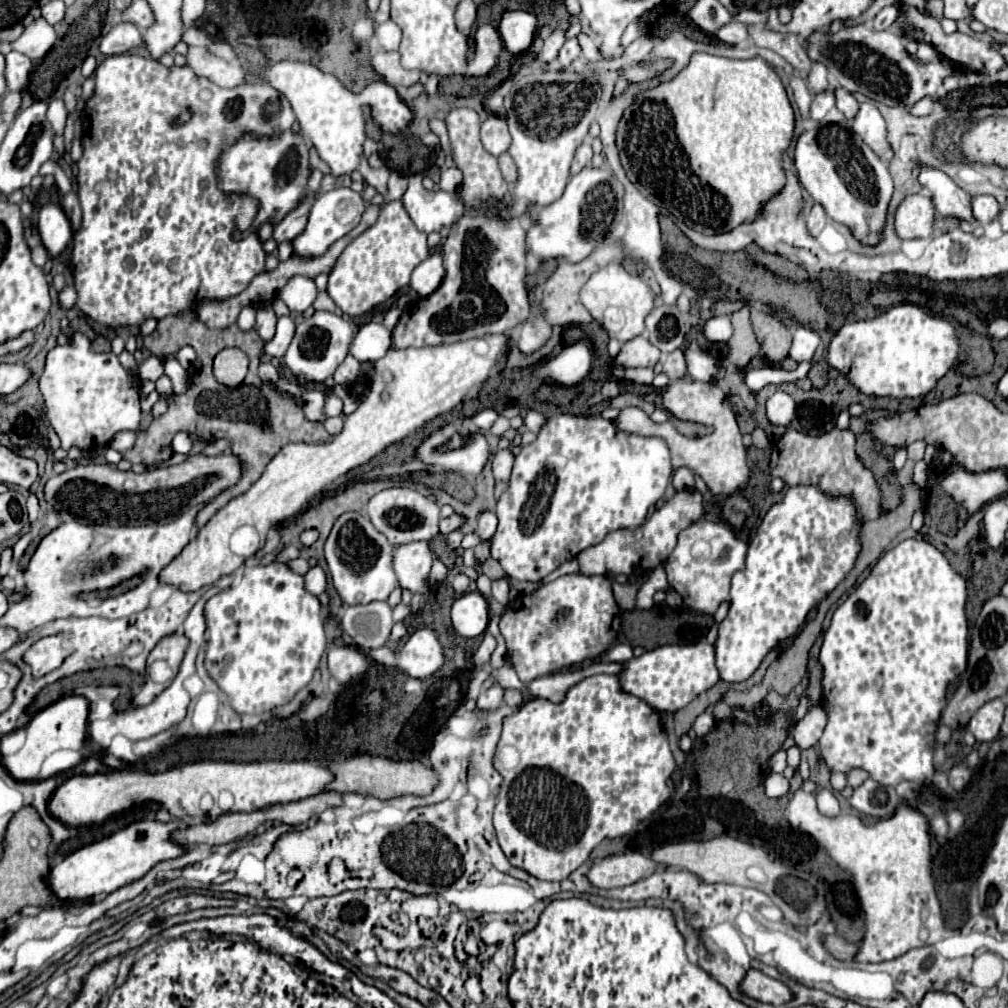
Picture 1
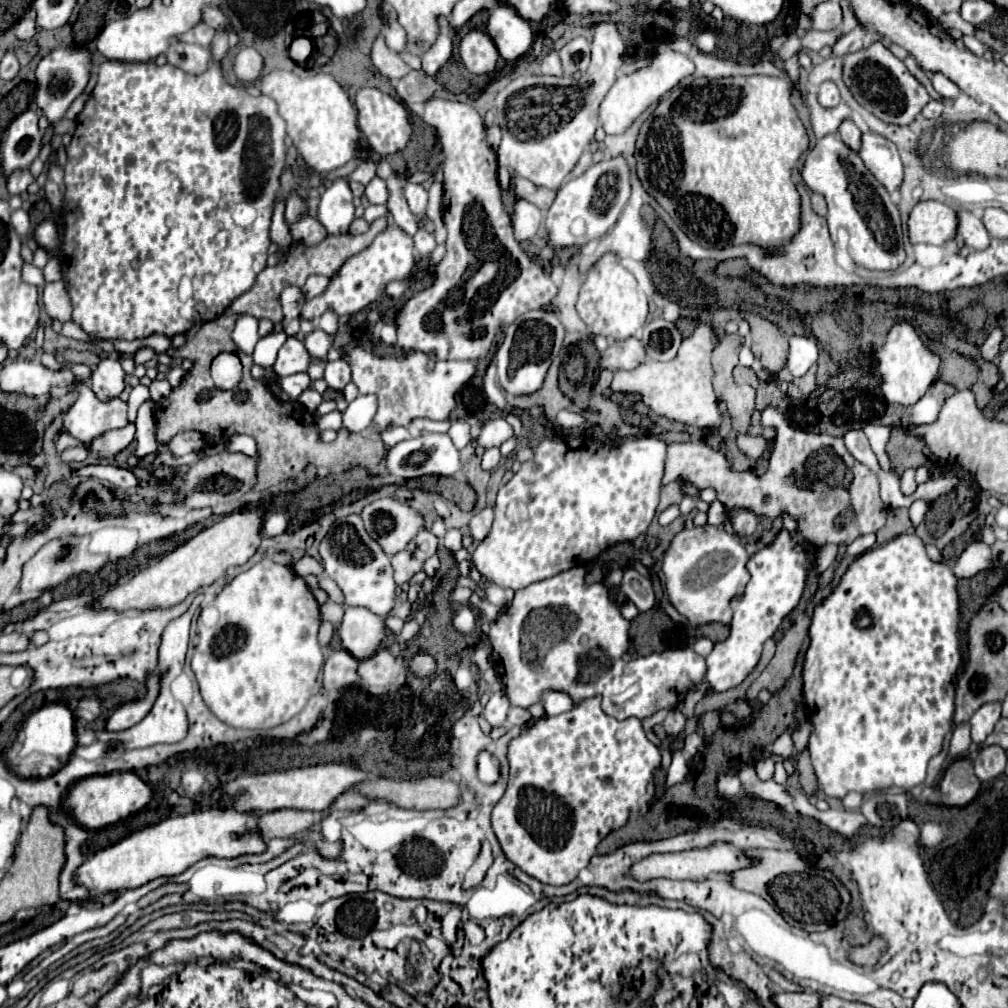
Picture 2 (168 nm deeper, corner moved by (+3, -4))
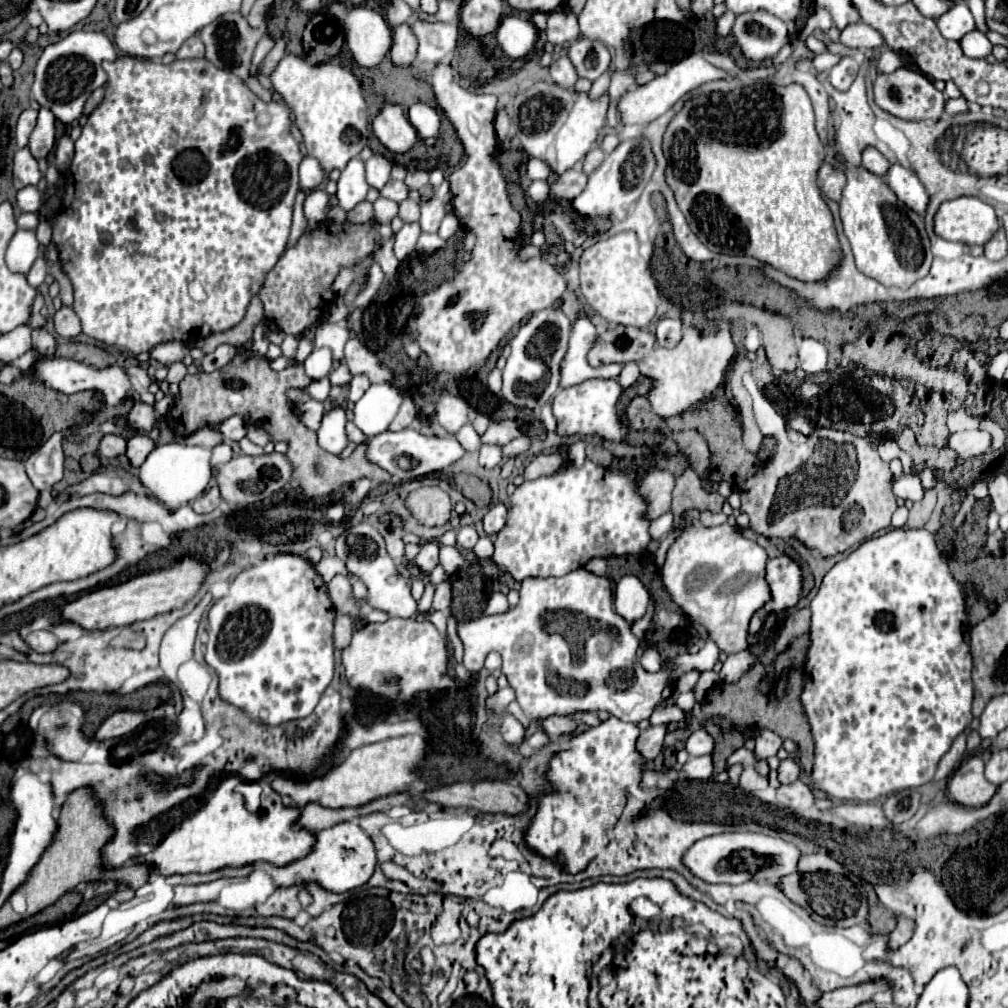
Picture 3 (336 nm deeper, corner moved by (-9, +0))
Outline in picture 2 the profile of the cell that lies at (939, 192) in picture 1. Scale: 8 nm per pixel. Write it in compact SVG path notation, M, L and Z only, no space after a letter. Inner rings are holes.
M958 209L956 211L960 223L958 223L958 235L964 239L966 245L974 249L986 249L990 245L990 235L980 219L976 219L970 211Z

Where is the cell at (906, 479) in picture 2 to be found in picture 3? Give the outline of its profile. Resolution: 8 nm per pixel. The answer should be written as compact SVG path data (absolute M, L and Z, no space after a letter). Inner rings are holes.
M910 475L910 477L900 477L894 481L892 485L892 493L898 499L912 499L912 501L920 501L924 495L922 483L918 479L918 475Z

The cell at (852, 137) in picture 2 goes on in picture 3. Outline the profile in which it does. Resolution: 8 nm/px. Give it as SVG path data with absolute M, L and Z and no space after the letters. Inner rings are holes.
M866 147L864 153L862 153L862 167L866 171L872 171L874 175L884 177L884 171L888 171L890 163L888 163L888 159L880 151L876 151L874 147Z

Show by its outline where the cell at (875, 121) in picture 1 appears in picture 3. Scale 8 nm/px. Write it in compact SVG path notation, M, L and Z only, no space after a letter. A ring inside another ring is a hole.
M898 163L892 165L886 175L886 183L896 193L900 203L904 203L908 209L916 211L920 217L926 215L928 193L912 169L906 169Z

